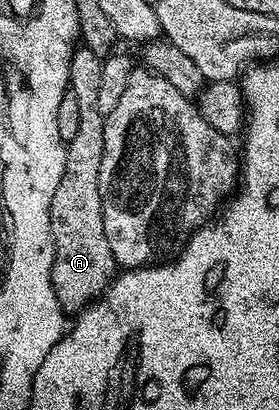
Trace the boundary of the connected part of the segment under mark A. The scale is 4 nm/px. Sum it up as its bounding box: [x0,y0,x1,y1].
[50,46,118,314]

